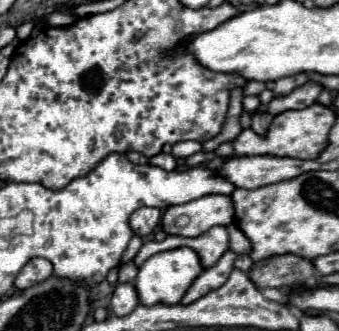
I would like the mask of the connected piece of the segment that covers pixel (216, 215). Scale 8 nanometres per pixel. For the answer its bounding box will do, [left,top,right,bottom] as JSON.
[162,195,234,237]

